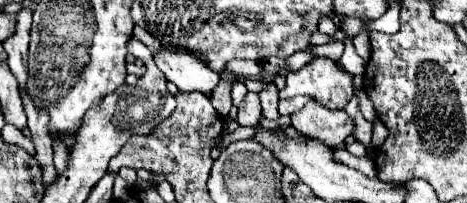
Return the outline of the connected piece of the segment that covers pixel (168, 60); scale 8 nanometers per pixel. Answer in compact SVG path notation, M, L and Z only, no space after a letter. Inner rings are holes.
M153 52L153 60L157 68L165 74L169 82L173 82L179 90L185 92L203 92L209 94L219 84L219 74L209 70L203 62L193 58L187 52Z

